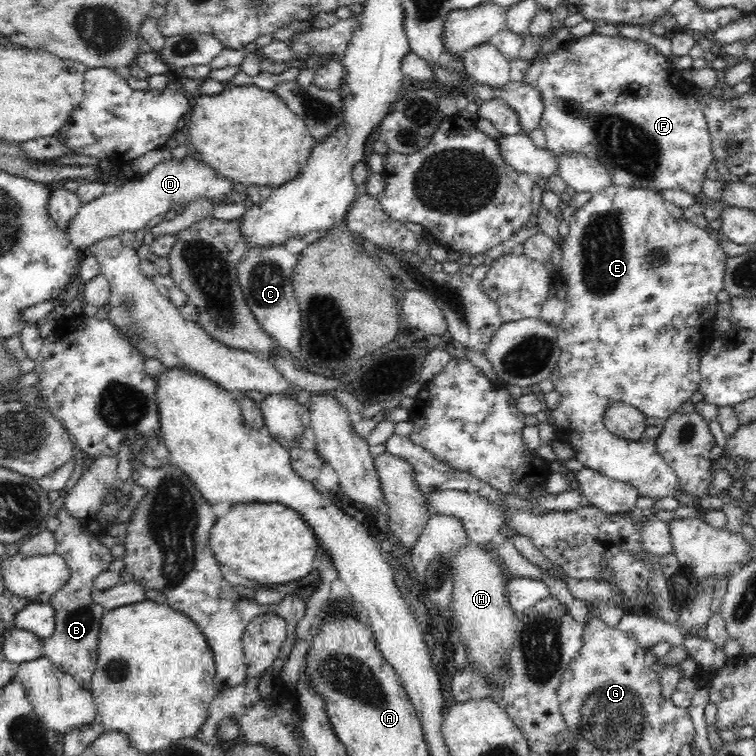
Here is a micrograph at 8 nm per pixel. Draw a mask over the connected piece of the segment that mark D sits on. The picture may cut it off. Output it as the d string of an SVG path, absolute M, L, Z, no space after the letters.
M189 152L180 160L160 162L145 175L138 178L124 180L120 186L115 186L94 199L92 202L82 203L74 218L69 220L65 233L72 247L76 251L86 254L94 242L110 236L118 236L120 232L134 232L151 226L153 222L174 214L172 208L184 206L190 200L205 198L211 202L233 192L239 192L248 197L253 204L258 204L270 197L273 188L270 186L242 186L218 175L212 166L206 165L194 152Z

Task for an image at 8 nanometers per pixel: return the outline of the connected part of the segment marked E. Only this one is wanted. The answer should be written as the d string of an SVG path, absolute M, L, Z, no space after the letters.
M610 186L608 189L598 192L593 198L582 206L576 209L574 214L569 219L569 232L561 238L562 247L562 262L560 262L559 273L560 280L566 284L566 293L564 294L566 303L565 315L562 322L557 326L557 341L561 348L559 361L554 366L550 379L556 391L562 396L558 407L551 410L552 418L557 430L560 432L572 432L572 436L577 436L576 442L568 442L574 446L576 452L582 452L590 458L578 458L585 467L600 471L600 474L614 480L629 482L638 490L640 496L653 498L657 506L667 505L670 499L678 494L678 475L668 466L668 463L662 458L657 451L655 438L643 437L638 442L633 440L624 440L614 436L604 425L604 412L606 408L615 403L624 403L634 406L644 416L666 420L672 414L680 411L680 407L686 401L693 398L695 392L699 391L700 386L700 371L699 364L701 361L699 344L702 342L702 334L706 332L708 326L713 327L713 321L716 317L716 308L719 302L716 301L716 294L723 289L724 273L726 273L726 262L729 260L724 253L720 243L712 238L706 229L700 228L698 225L692 224L685 216L684 211L679 206L668 202L662 197L660 191L646 190L642 188L628 186Z

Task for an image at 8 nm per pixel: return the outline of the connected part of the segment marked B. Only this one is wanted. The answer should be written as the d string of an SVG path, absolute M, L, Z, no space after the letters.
M61 503L55 506L54 510L57 519L59 520L58 528L53 532L54 538L56 539L56 553L58 553L68 565L70 569L70 578L68 582L58 590L58 593L54 594L51 599L51 606L56 612L56 628L54 633L43 640L43 652L44 657L48 658L58 669L62 669L70 676L77 680L78 686L83 689L90 689L95 667L97 664L97 650L99 643L99 635L101 632L102 618L105 614L105 608L100 604L95 604L93 600L93 591L95 590L93 580L105 570L108 570L108 566L114 560L110 553L110 548L105 546L97 536L96 533L90 534L87 529L87 524L91 521L88 520L86 523L78 520L78 518L70 515L68 510L64 509Z

